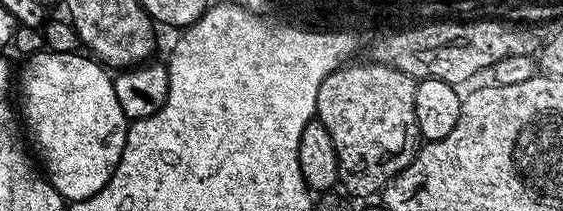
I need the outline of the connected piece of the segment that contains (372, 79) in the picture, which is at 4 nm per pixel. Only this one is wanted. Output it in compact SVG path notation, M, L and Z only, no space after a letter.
M366 60L363 66L354 66L355 64L347 64L340 70L334 70L324 80L324 84L320 84L320 92L316 92L316 118L324 124L324 128L328 128L328 132L332 136L332 148L336 148L336 160L338 161L338 181L344 187L347 186L354 194L374 194L385 187L391 178L398 175L398 171L412 161L415 154L420 149L420 135L418 133L418 125L416 124L416 82L415 79L408 77L404 72L400 72L391 66L382 66L379 62Z

